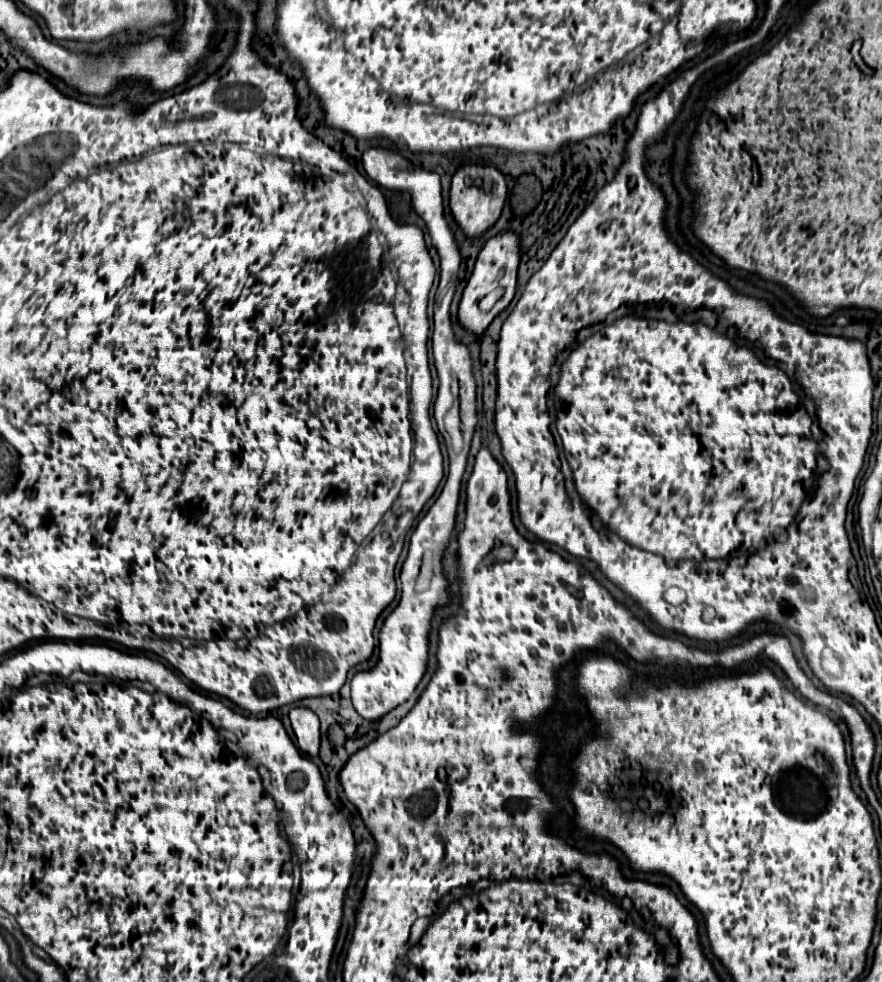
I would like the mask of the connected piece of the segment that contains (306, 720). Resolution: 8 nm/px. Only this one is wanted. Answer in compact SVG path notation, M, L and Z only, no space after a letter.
M306 707L290 709L290 723L298 741L298 747L306 753L316 757L320 747L320 721L318 717Z

